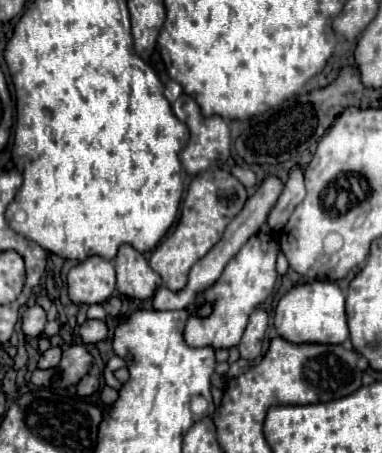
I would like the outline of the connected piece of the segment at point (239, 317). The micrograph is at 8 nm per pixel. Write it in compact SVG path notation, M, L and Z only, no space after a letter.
M268 232L254 234L240 252L228 262L220 280L202 294L202 302L212 304L212 314L206 318L192 316L186 324L184 338L190 346L212 346L212 348L232 348L240 342L244 328L248 324L248 316L254 312L258 304L262 304L274 288L278 278L276 274L276 256L278 242Z

